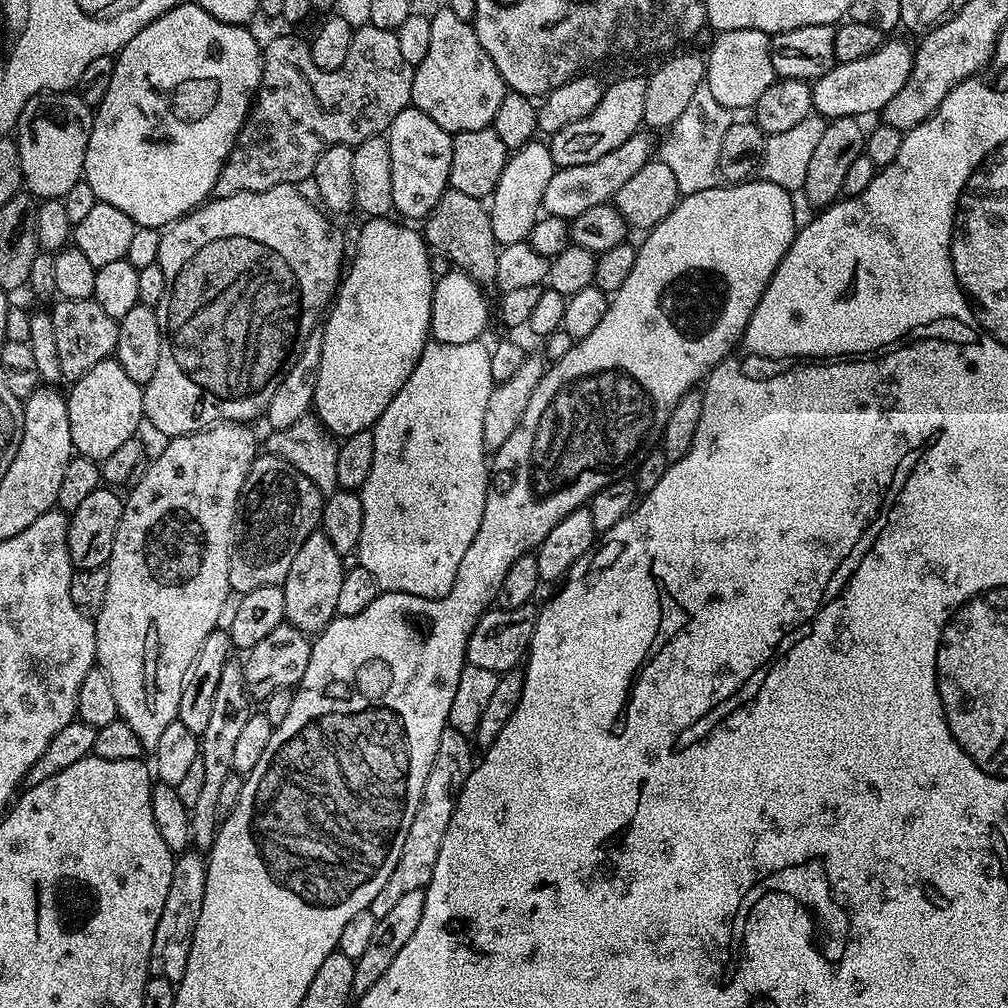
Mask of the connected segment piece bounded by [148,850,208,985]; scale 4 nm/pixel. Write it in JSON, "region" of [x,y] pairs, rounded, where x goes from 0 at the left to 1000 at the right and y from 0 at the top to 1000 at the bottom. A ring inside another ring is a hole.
{"region":[[[188,843],[174,850],[169,887],[165,887],[165,899],[161,899],[161,911],[157,911],[157,923],[153,923],[153,938],[149,938],[147,963],[150,967],[165,970],[174,977],[179,975],[181,966],[185,966],[185,954],[188,950],[188,938],[192,923],[196,919],[196,907],[200,907],[205,862],[203,850],[197,844]]]}

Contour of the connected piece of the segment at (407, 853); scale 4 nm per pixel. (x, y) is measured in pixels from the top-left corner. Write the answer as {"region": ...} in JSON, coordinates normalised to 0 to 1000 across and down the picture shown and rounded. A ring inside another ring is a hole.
{"region":[[[446,721],[438,724],[438,732],[435,732],[435,745],[431,748],[427,768],[421,777],[417,799],[415,804],[411,804],[411,815],[407,815],[407,823],[403,823],[403,835],[399,835],[399,847],[395,847],[395,855],[391,863],[387,863],[387,871],[383,871],[383,879],[375,883],[369,896],[367,903],[374,911],[386,906],[390,898],[394,898],[394,894],[407,884],[424,881],[431,867],[431,855],[435,855],[435,843],[438,839],[442,819],[446,819],[446,812],[450,808],[452,787],[470,761],[467,741],[469,739],[465,731],[454,724]]]}

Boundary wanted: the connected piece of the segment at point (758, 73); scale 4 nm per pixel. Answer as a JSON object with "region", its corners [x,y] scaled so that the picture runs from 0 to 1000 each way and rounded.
{"region":[[[747,28],[715,32],[709,37],[706,49],[700,52],[700,82],[702,94],[718,107],[745,108],[759,89],[772,78],[765,62],[763,33]]]}

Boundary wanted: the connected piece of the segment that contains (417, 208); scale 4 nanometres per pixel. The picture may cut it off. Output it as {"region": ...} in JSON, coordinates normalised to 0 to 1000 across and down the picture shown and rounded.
{"region":[[[404,106],[387,121],[383,136],[387,147],[387,180],[388,191],[390,193],[390,207],[398,210],[400,217],[405,220],[420,219],[431,208],[431,204],[438,196],[438,192],[444,189],[446,184],[446,157],[448,156],[449,132],[443,131],[431,117],[419,113],[419,109],[411,106]]]}

